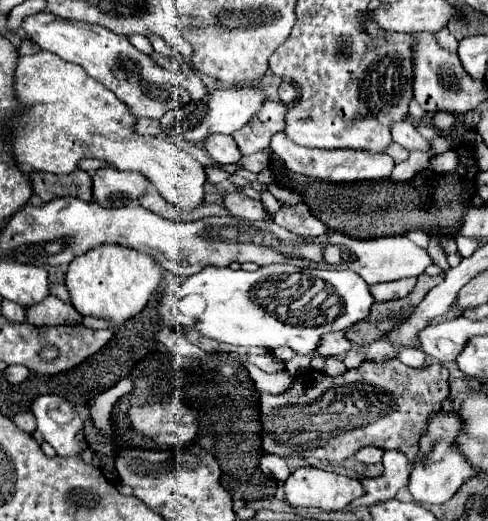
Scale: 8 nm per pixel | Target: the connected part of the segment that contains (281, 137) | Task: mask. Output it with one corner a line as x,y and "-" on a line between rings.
276,132
270,140
270,150
278,154
288,170
318,178
324,182
360,182
360,180
382,180
388,178
394,160
388,154
370,154
370,152
360,152
360,150
318,150
318,148
302,148
296,146
284,132

